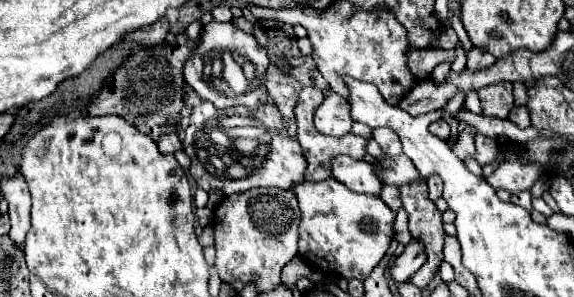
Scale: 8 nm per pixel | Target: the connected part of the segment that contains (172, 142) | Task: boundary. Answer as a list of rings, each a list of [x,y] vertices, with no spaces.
[[[166,134],[156,144],[158,144],[158,148],[160,148],[162,154],[174,154],[174,152],[182,150],[182,142],[180,142],[178,134]]]

